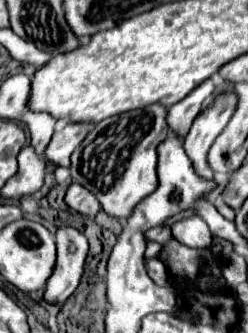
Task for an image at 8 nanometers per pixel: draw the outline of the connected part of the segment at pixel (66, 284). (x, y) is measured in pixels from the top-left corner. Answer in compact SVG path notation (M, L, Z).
M60 226L56 230L56 248L58 262L54 274L48 278L44 298L46 302L62 306L80 282L88 254L88 238L72 226Z

